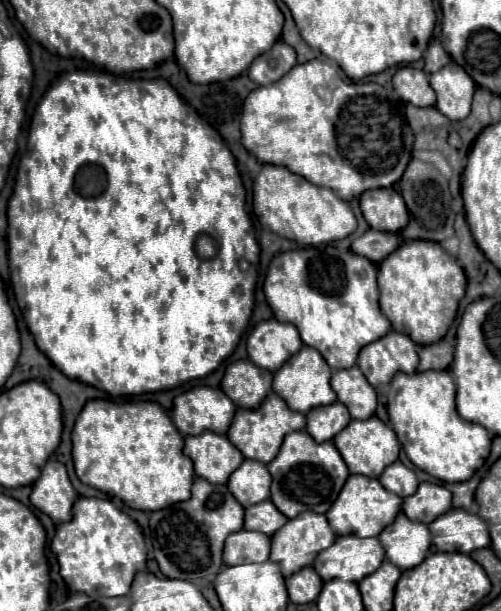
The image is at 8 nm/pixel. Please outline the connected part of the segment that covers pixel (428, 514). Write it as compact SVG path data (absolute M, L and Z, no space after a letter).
M422 482L412 496L406 496L402 500L404 514L410 520L422 524L430 524L434 518L438 518L450 508L452 508L452 494L444 486L432 482Z

